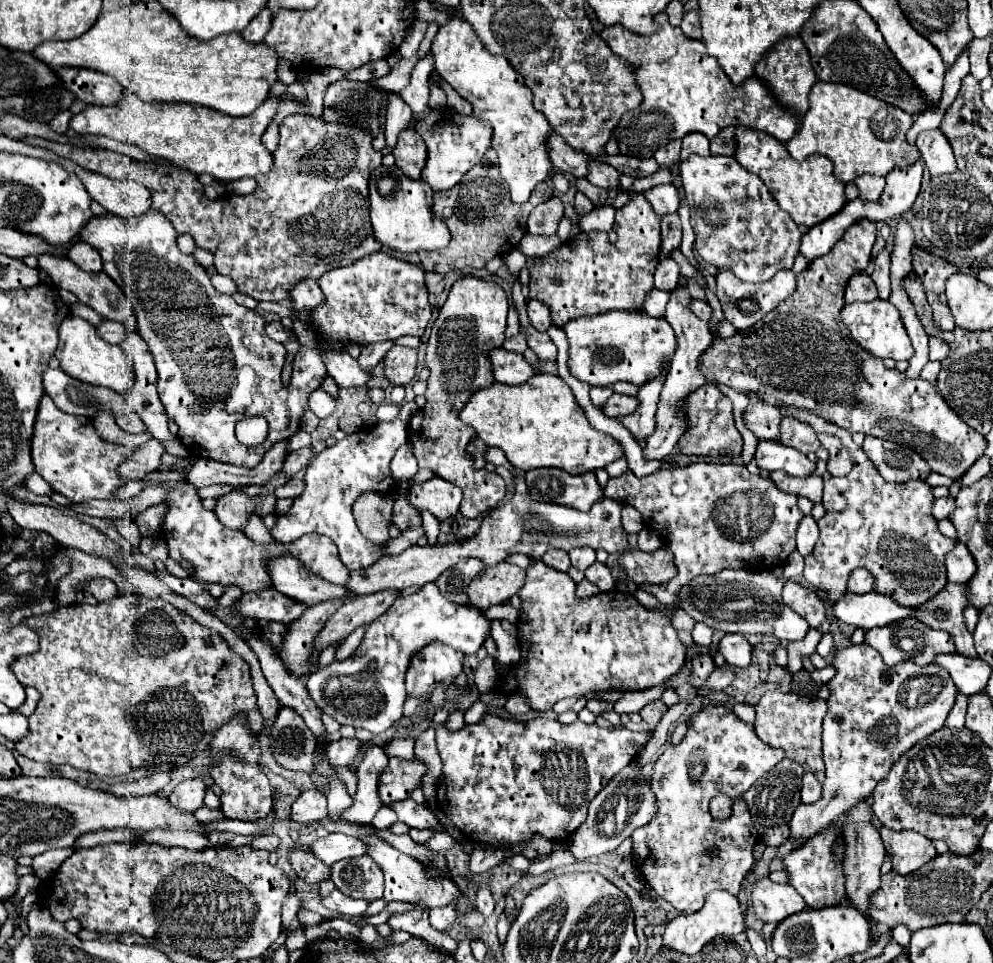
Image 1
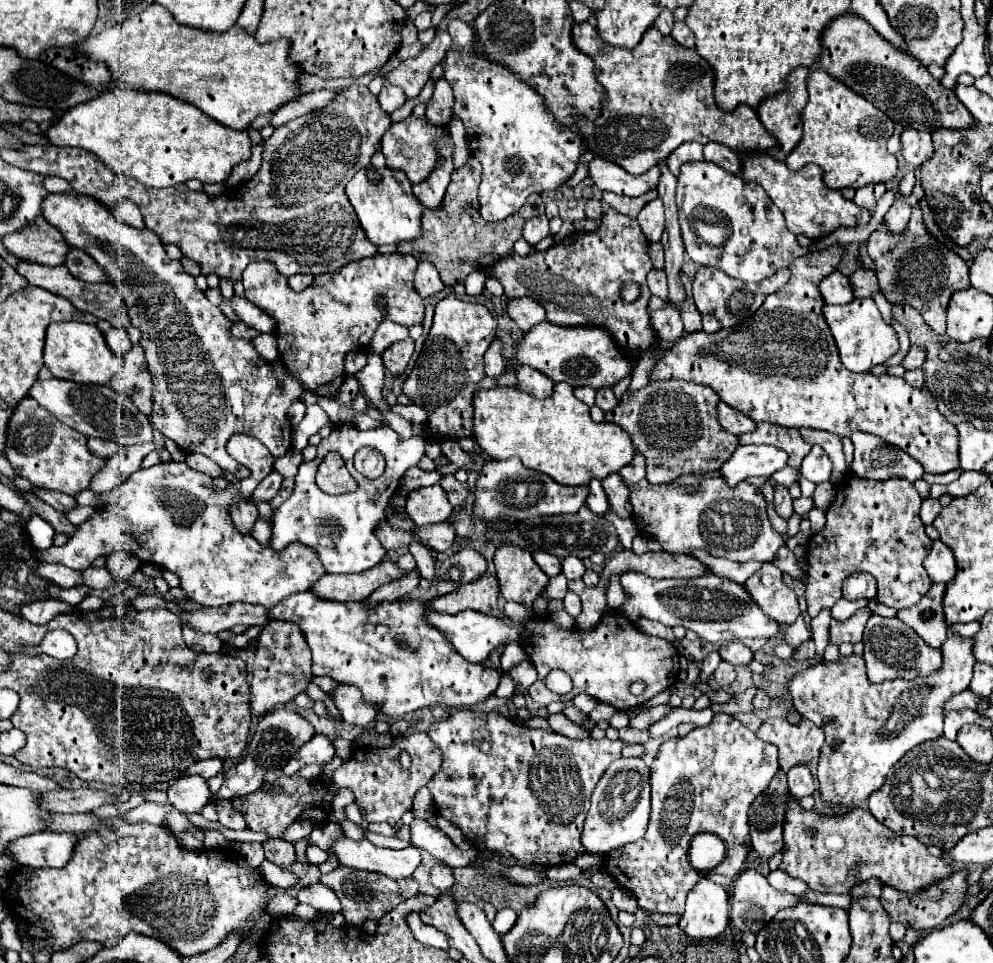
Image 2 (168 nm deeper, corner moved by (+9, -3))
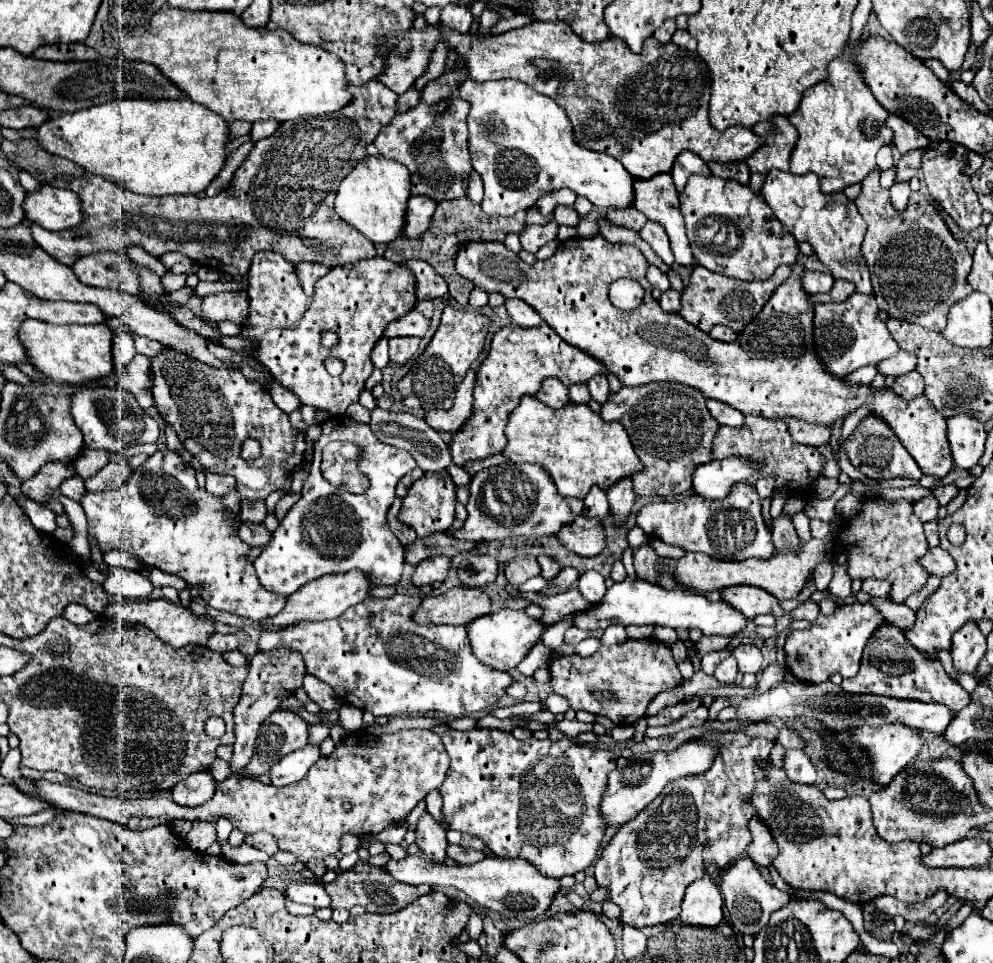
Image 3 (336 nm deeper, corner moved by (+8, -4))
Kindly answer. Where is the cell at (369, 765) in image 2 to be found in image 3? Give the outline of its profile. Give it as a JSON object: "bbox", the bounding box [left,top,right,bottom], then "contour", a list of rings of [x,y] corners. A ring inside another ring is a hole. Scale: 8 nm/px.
{"bbox":[36,730,448,864],"contour":[[[358,730],[348,734],[330,756],[320,756],[318,764],[314,764],[308,774],[290,786],[274,788],[264,786],[258,780],[252,778],[238,778],[230,776],[222,784],[218,784],[216,794],[212,800],[198,808],[186,808],[180,804],[174,804],[172,798],[146,798],[146,800],[130,800],[130,798],[106,798],[98,794],[88,794],[80,788],[72,788],[68,784],[52,784],[46,780],[36,782],[38,792],[44,800],[50,800],[56,808],[68,808],[74,812],[84,812],[96,818],[106,818],[112,822],[118,822],[130,830],[146,830],[154,828],[164,822],[172,822],[178,818],[184,820],[204,820],[204,822],[216,822],[218,818],[228,818],[234,828],[238,828],[244,834],[252,834],[258,830],[270,832],[278,848],[290,854],[296,854],[302,864],[306,864],[310,858],[324,860],[330,854],[336,854],[340,850],[340,838],[344,834],[352,834],[356,838],[362,838],[366,834],[378,834],[392,822],[406,820],[410,810],[424,800],[424,796],[442,786],[442,780],[448,770],[448,754],[444,750],[444,744],[440,736],[436,736],[430,730],[400,730],[396,734],[372,734],[368,730]]]}

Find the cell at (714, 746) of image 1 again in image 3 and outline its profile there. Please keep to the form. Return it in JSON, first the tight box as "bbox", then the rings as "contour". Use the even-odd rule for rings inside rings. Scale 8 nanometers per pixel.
{"bbox":[594,730,774,930],"contour":[[[742,730],[724,734],[708,732],[702,736],[702,740],[714,740],[720,746],[720,754],[716,756],[710,772],[702,776],[680,778],[668,784],[660,796],[656,796],[634,820],[630,820],[630,824],[618,828],[594,864],[596,884],[604,886],[608,890],[608,900],[622,910],[618,918],[620,924],[642,930],[646,926],[658,926],[676,920],[680,916],[680,902],[686,886],[698,880],[698,876],[704,876],[708,864],[726,868],[736,858],[746,854],[746,846],[750,844],[748,820],[754,816],[754,806],[746,802],[746,796],[750,796],[754,784],[762,780],[758,760],[768,760],[774,744],[766,738],[750,738]]]}

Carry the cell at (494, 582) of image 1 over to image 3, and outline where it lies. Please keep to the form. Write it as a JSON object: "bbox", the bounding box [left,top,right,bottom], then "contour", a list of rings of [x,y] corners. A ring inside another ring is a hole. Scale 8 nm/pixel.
{"bbox":[412,588,490,624],"contour":[[[450,588],[444,594],[424,598],[412,614],[412,620],[418,624],[470,624],[486,614],[490,614],[490,598],[486,592],[478,588]]]}

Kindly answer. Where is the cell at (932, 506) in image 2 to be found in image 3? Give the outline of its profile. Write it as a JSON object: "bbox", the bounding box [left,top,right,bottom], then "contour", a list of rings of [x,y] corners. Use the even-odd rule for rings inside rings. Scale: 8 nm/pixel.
{"bbox":[912,496,938,522],"contour":[[[928,496],[928,498],[922,498],[918,502],[912,504],[914,506],[914,514],[922,520],[922,522],[930,522],[930,520],[936,520],[936,514],[938,514],[938,500],[934,496]]]}

